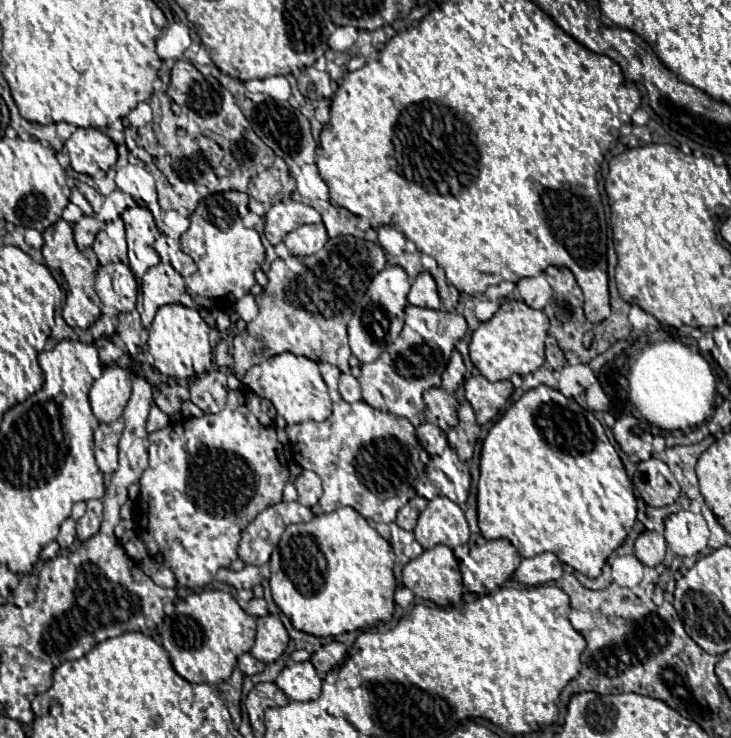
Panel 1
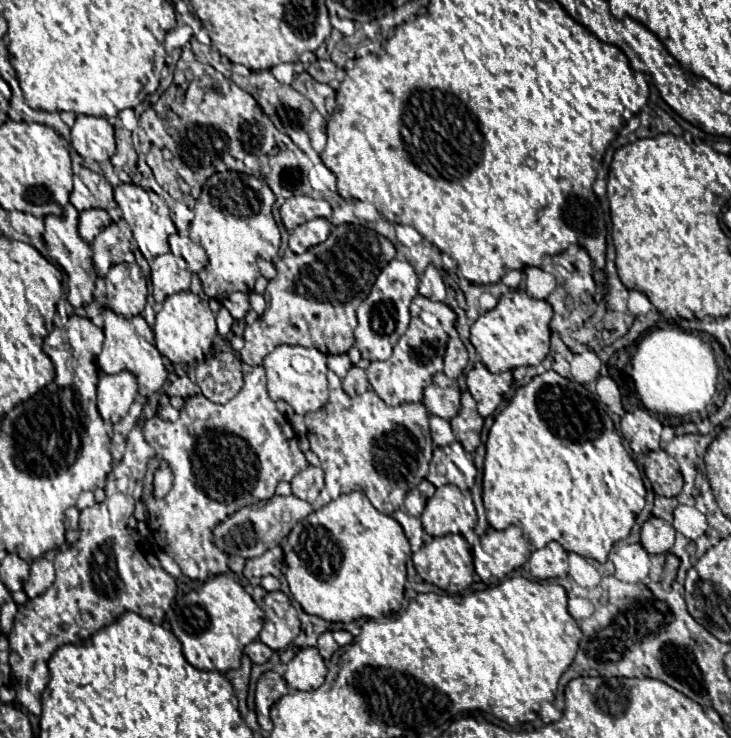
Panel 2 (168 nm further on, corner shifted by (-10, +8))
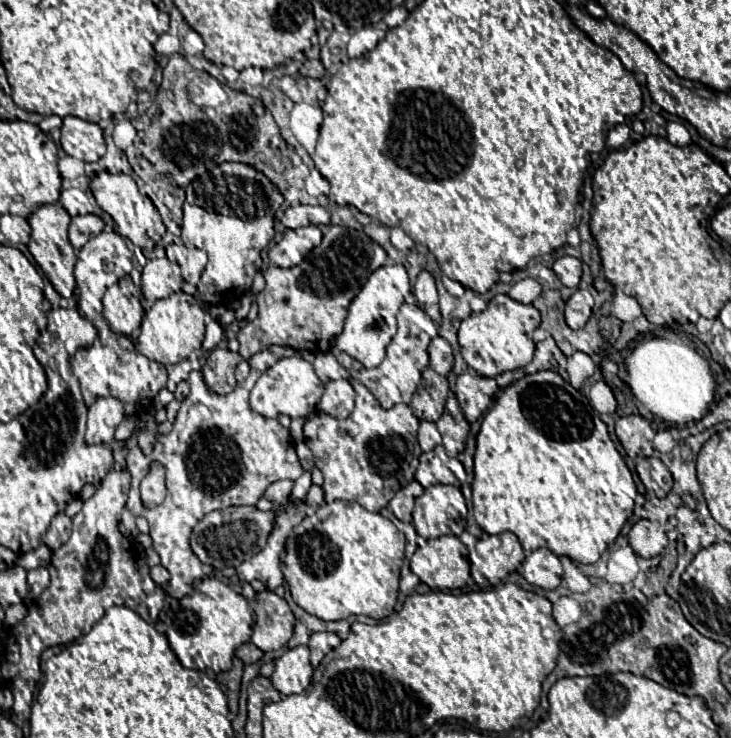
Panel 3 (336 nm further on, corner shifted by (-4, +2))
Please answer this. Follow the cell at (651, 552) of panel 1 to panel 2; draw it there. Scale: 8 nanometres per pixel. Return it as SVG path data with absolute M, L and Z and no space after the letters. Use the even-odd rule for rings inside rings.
M648 518L642 526L642 546L650 554L666 554L674 546L676 531L660 518Z

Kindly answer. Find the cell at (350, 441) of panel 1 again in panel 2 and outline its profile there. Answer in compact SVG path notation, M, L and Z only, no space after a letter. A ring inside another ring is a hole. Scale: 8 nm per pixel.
M348 354L328 356L328 382L330 382L330 400L324 408L310 412L304 416L306 422L307 438L310 440L310 450L320 458L322 470L326 474L326 490L332 498L348 492L362 492L374 504L374 508L382 514L392 516L404 502L406 494L414 490L428 474L428 460L424 458L424 434L416 420L428 420L426 408L422 404L400 404L396 408L384 404L384 400L372 390L360 396L348 396L342 388L342 380L352 368Z

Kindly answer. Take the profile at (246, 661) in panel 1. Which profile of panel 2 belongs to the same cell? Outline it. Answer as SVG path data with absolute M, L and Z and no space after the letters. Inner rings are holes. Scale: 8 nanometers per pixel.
M256 640L256 642L252 642L252 644L248 644L248 646L244 648L244 654L246 654L254 664L264 664L264 662L270 660L272 650L270 650L266 644L262 644L260 640Z

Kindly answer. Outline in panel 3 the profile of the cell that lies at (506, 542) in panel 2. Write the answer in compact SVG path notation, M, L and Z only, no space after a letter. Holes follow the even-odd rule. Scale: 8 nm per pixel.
M464 531L459 538L471 550L468 554L470 572L481 590L500 584L510 572L518 570L524 560L524 550L518 538L510 532L496 536L482 534L482 538L478 539ZM470 537L475 539L473 547L470 547Z

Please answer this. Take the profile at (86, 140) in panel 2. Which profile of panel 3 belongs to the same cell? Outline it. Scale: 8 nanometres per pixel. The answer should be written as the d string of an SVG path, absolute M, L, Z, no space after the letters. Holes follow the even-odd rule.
M66 116L62 118L60 130L62 130L60 138L62 150L72 158L84 162L96 162L106 154L106 144L98 124L92 124L76 116Z

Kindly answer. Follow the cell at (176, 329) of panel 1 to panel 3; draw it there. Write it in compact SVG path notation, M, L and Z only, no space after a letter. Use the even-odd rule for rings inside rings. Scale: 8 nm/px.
M174 292L172 296L154 302L144 314L140 324L140 336L135 346L146 358L154 358L160 364L178 364L198 350L204 340L204 310L198 300L186 292Z

